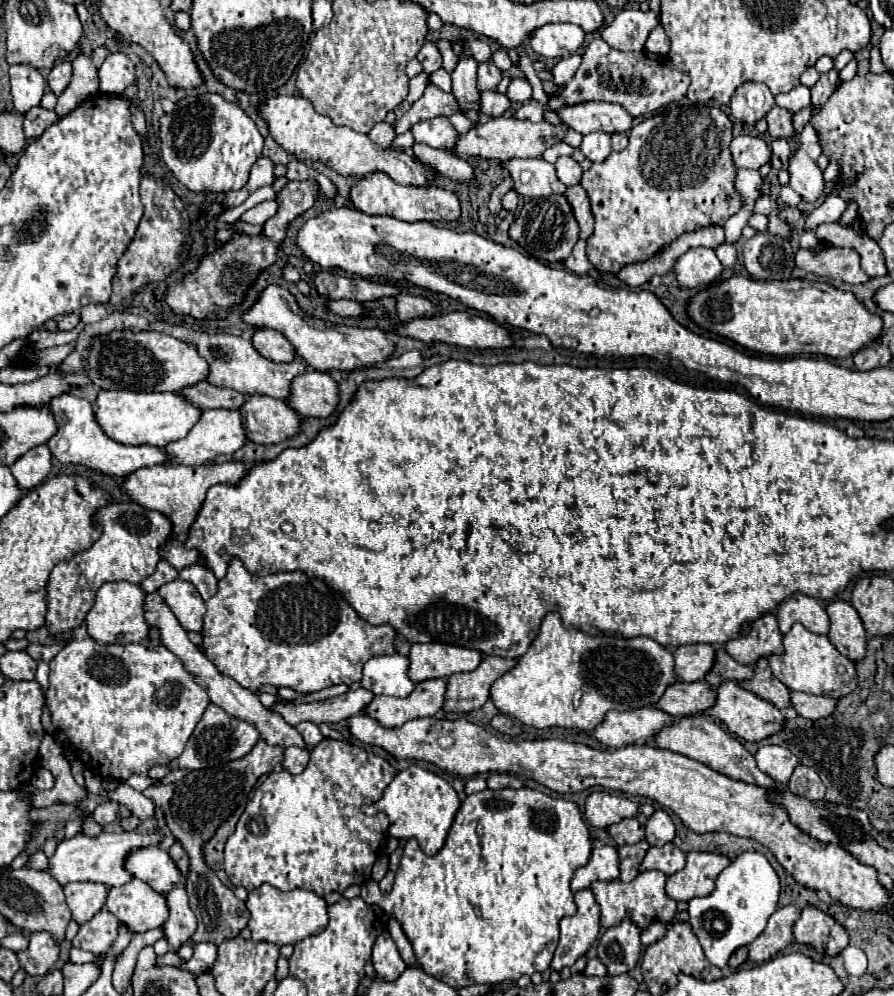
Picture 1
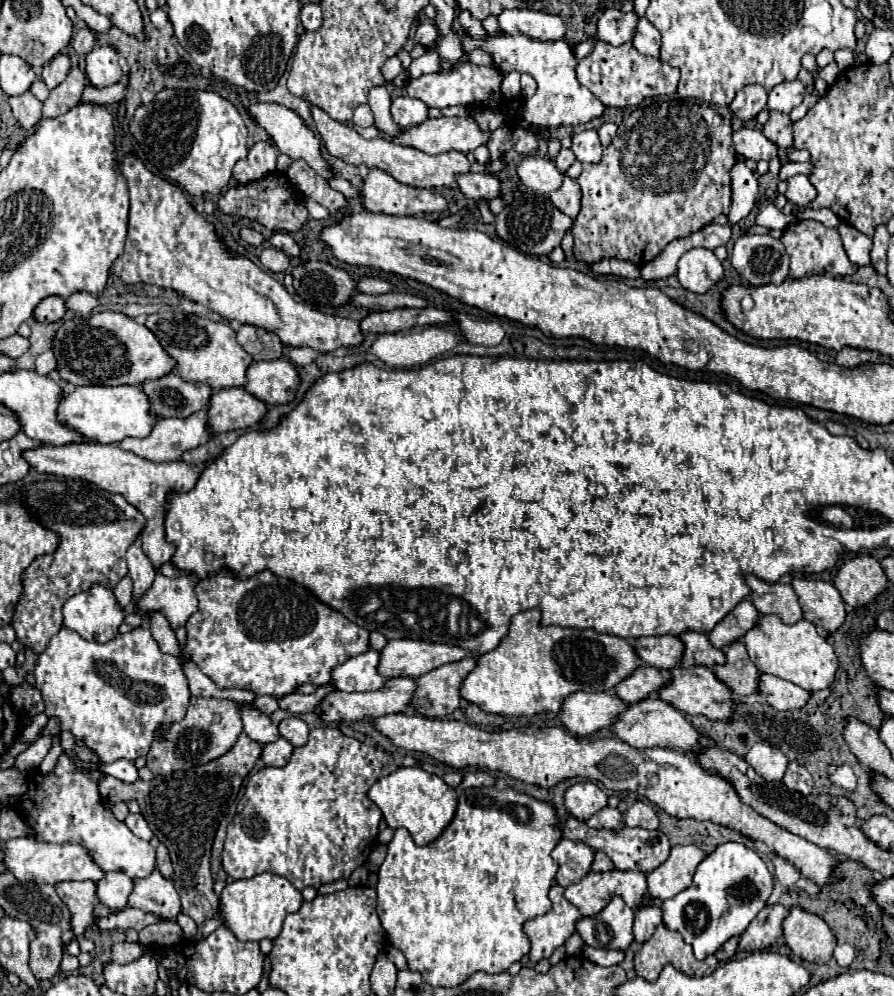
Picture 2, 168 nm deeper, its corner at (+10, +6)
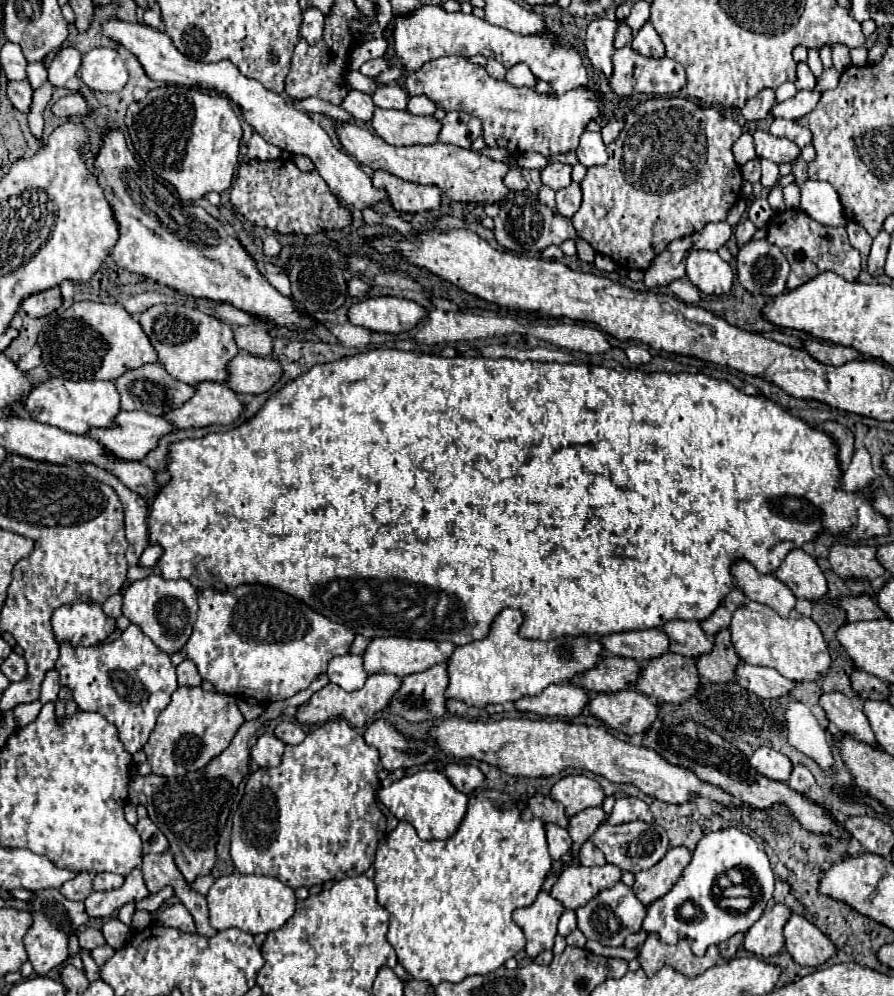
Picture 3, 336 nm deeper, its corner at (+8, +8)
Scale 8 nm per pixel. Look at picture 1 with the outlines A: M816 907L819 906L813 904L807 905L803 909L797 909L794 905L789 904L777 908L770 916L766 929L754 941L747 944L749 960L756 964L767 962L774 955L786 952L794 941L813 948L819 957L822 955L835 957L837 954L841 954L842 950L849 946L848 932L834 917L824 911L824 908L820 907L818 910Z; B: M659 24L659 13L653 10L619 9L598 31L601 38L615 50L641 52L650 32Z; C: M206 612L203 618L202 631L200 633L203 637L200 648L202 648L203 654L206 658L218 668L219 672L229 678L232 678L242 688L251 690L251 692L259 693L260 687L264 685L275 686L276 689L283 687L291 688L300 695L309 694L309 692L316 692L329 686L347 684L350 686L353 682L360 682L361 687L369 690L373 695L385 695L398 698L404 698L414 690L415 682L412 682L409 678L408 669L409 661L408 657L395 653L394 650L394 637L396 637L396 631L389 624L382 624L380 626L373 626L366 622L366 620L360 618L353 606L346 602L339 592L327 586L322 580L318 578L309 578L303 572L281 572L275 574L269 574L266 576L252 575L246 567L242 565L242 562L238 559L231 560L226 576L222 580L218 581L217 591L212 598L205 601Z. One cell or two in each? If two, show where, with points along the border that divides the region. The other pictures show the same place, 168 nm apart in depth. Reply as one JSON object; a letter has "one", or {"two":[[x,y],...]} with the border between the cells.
{"A":{"two":[[801,909],[798,919],[791,927],[795,940]]},"B":"one","C":{"two":[[394,653],[371,657],[362,667],[360,681]]}}

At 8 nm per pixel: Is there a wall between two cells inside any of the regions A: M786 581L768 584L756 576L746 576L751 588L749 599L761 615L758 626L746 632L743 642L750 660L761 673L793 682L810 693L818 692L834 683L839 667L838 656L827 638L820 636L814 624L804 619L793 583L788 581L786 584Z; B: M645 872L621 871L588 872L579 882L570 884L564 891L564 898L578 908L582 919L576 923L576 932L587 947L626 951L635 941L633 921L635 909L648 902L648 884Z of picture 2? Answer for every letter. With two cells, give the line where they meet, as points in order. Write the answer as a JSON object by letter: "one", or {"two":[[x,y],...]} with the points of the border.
{"A":{"two":[[761,615],[774,613],[787,623],[794,623],[803,619]]},"B":{"two":[[634,909],[628,906],[618,895],[615,895],[598,913],[583,917]]}}

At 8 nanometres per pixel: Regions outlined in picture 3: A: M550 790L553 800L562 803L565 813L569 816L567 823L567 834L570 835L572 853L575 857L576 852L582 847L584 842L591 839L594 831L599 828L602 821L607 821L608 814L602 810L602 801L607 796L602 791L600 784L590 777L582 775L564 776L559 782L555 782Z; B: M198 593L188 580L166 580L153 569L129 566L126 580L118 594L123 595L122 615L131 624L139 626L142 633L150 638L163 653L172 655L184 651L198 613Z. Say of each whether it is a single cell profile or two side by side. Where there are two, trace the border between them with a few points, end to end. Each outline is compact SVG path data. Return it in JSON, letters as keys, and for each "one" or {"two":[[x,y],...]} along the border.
{"A":{"two":[[600,807],[598,805],[586,807],[569,816]]},"B":{"two":[[155,571],[146,577],[135,579],[125,589],[124,594]]}}

